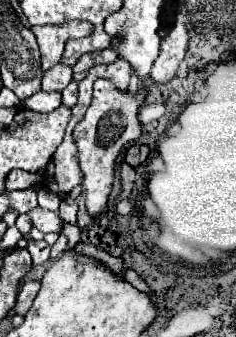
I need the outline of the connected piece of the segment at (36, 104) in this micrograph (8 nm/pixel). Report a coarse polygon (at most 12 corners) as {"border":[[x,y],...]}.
{"border":[[36,92],[20,106],[46,114],[62,104],[60,92]]}

